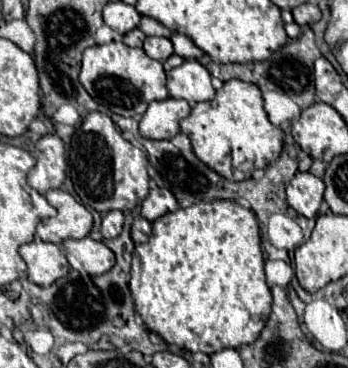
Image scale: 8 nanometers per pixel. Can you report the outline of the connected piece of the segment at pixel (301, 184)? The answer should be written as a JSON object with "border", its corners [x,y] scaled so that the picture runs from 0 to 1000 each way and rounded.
{"border":[[[851,470],[822,508],[828,557],[879,595],[908,590],[925,552],[925,524],[931,497],[920,481],[902,481],[897,470]]]}

